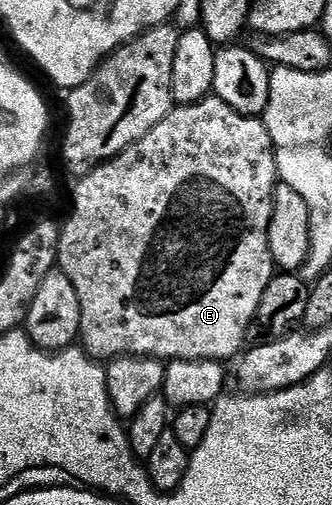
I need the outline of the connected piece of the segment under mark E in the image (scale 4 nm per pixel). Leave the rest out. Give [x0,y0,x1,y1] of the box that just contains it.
[57,96,279,363]

